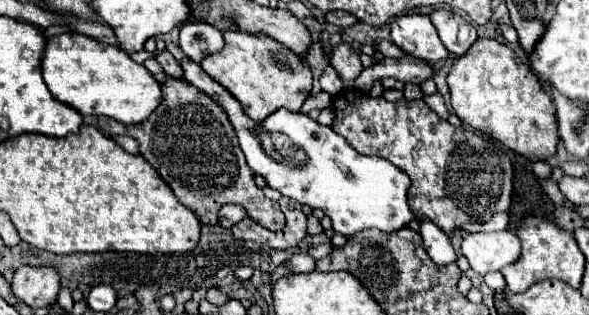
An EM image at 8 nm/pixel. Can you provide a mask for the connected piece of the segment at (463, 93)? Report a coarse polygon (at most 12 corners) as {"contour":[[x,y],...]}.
{"contour":[[475,40],[453,112],[533,162],[555,152],[551,96],[509,46]]}

